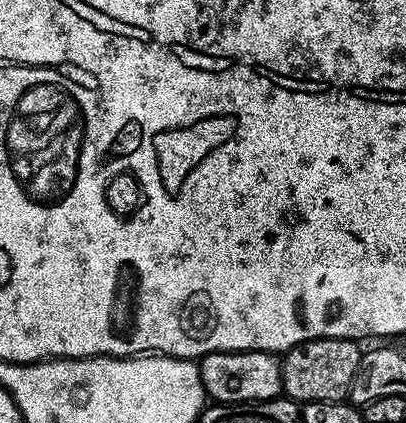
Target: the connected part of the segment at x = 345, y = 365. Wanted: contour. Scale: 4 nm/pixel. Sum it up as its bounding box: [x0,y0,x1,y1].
[281,339,364,403]

